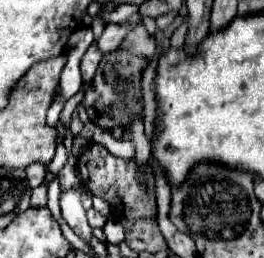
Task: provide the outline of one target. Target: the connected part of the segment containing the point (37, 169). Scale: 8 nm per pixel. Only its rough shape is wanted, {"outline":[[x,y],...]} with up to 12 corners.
{"outline":[[33,164],[25,168],[25,180],[31,188],[43,182],[45,166]]}

